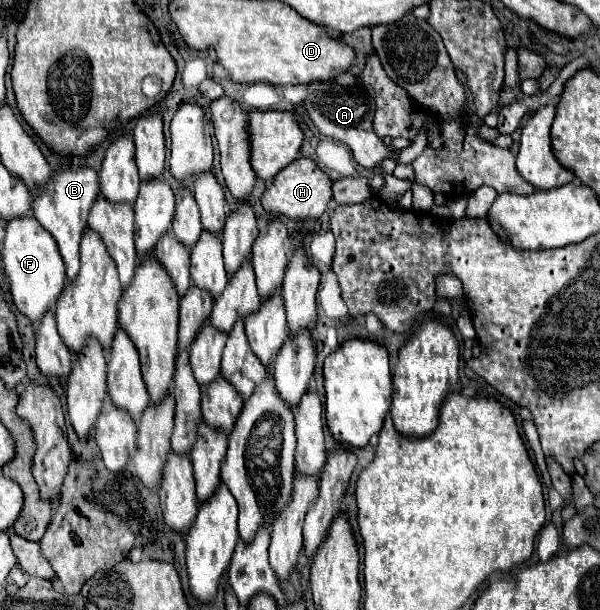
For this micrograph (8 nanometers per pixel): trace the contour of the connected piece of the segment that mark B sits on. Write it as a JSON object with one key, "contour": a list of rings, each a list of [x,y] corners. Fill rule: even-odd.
{"contour":[[[65,167],[53,173],[49,183],[35,195],[33,199],[33,215],[37,221],[55,237],[59,251],[63,255],[65,267],[67,267],[67,277],[75,279],[79,271],[79,241],[83,235],[83,229],[87,227],[87,215],[91,205],[97,199],[99,193],[99,177],[97,171],[91,167]],[[51,179],[53,179],[53,191],[51,191]],[[61,211],[65,211],[61,215]]]}

